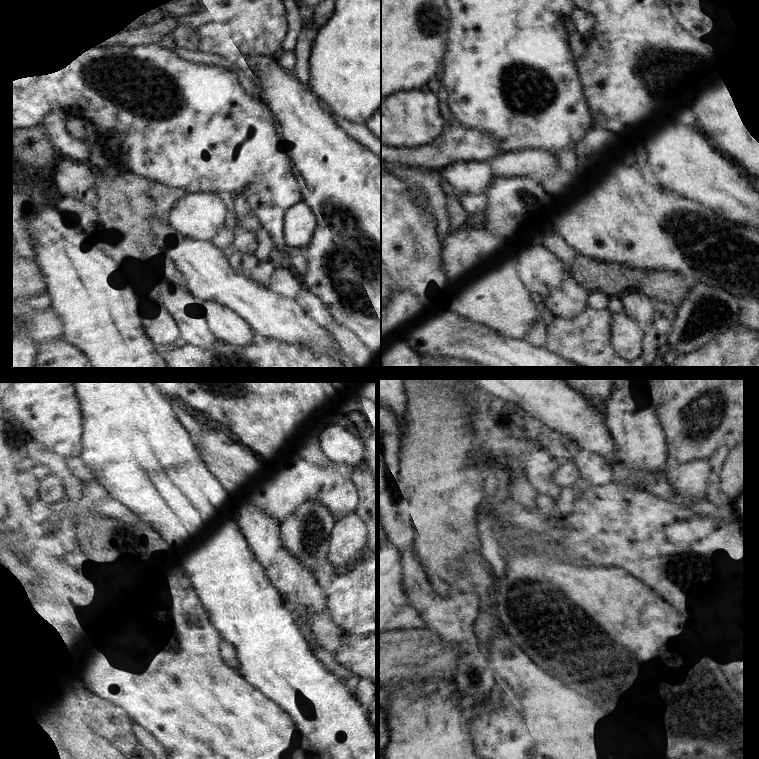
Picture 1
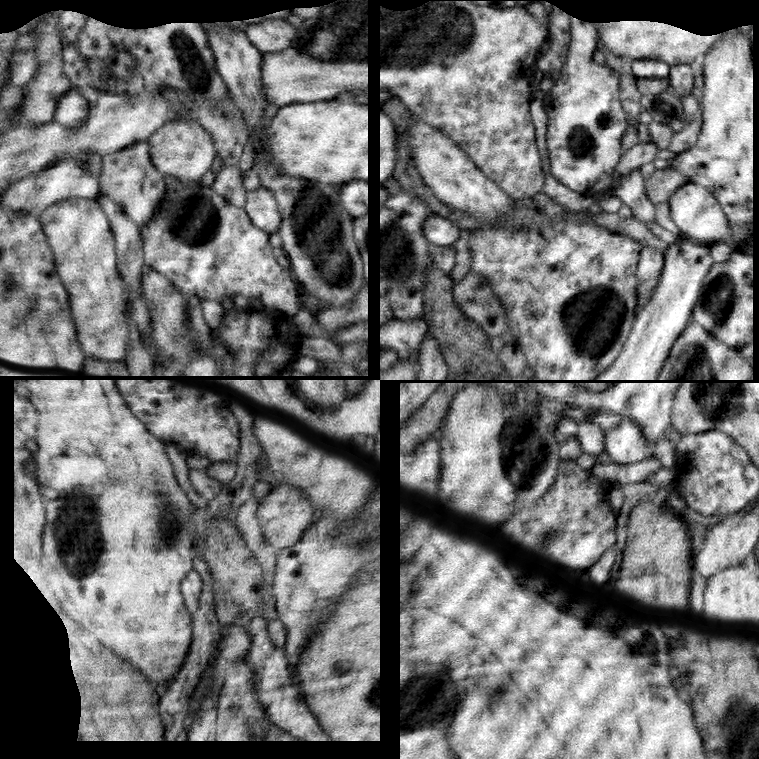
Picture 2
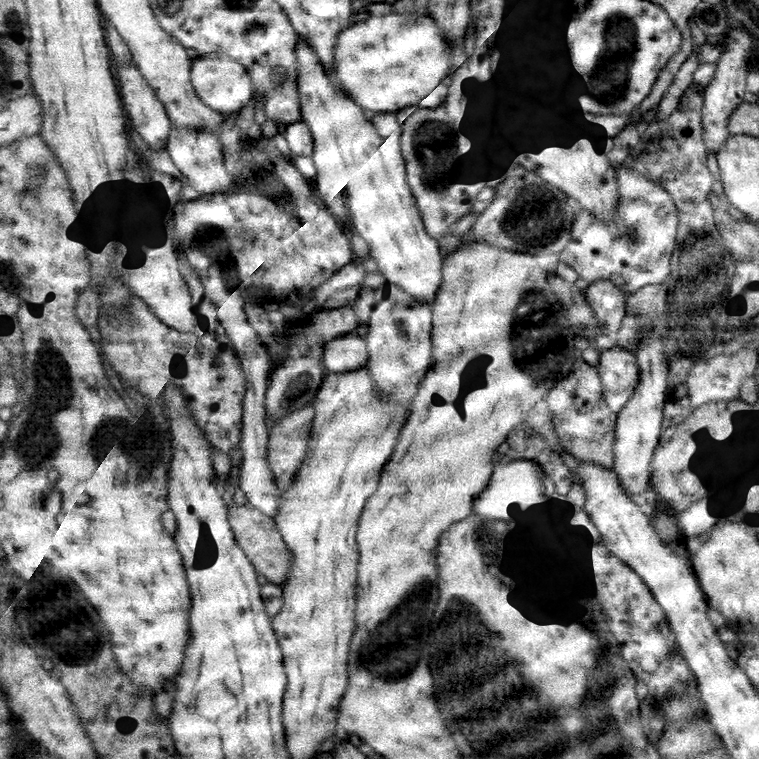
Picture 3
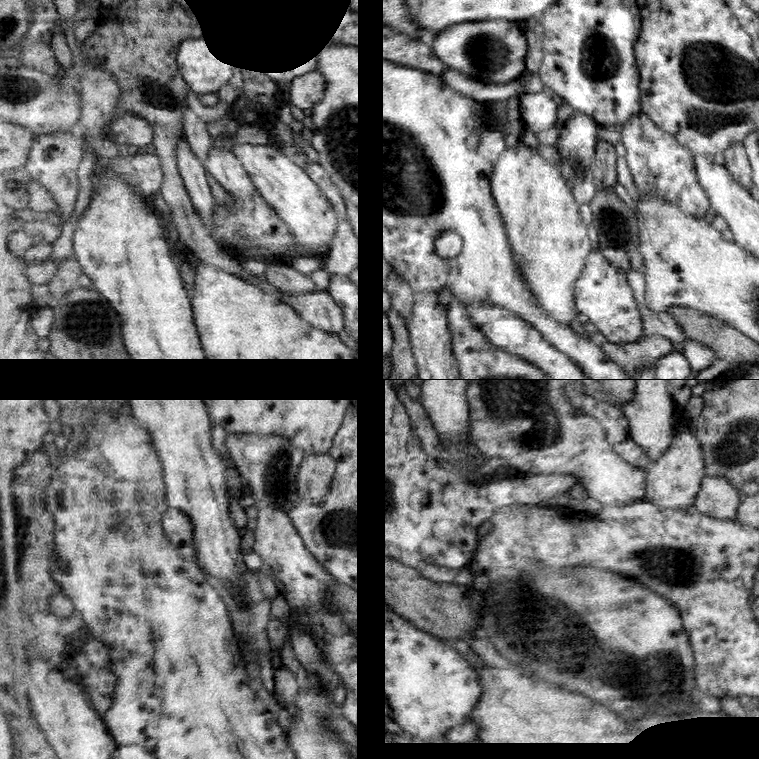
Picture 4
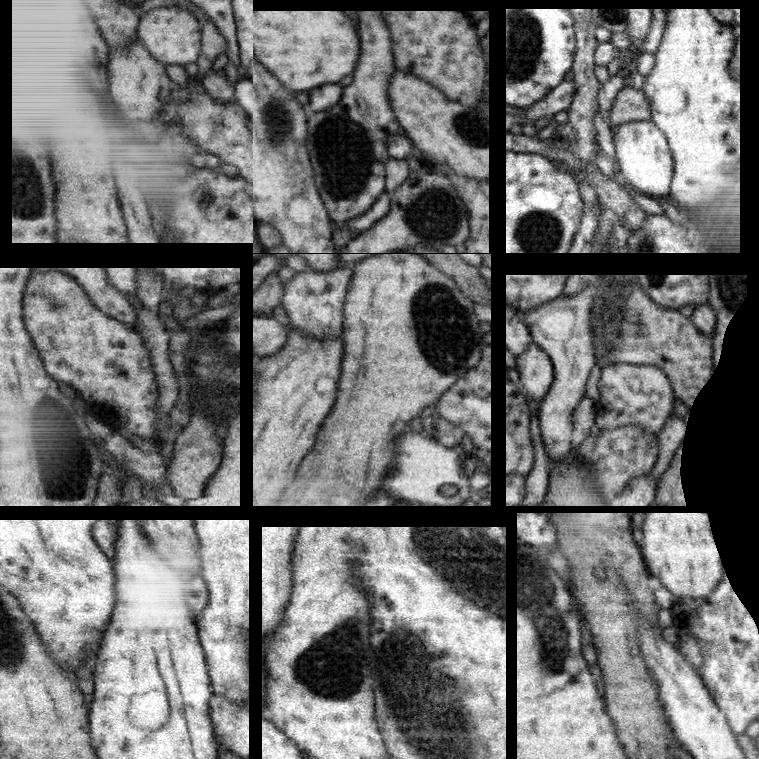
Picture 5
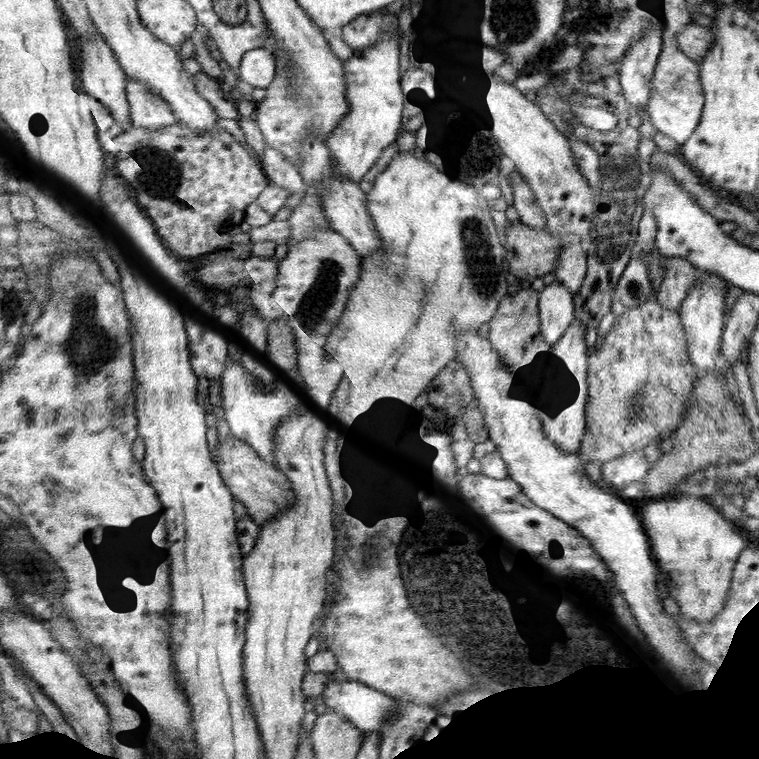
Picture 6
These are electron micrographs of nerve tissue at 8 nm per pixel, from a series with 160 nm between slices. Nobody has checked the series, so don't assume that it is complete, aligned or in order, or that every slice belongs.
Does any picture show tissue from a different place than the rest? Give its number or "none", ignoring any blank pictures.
none

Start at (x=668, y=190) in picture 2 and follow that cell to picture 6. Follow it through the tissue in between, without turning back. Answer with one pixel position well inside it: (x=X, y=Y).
(x=697, y=42)

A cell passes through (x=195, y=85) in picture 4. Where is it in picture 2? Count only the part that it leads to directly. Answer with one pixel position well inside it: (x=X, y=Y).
(x=185, y=150)

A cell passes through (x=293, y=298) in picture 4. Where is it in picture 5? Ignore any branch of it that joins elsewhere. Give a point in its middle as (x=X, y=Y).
(x=265, y=336)

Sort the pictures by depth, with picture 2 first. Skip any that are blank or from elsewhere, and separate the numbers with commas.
2, 5, 3, 6, 1, 4

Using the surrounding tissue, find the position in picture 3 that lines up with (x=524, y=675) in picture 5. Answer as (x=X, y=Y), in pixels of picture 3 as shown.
(x=578, y=683)

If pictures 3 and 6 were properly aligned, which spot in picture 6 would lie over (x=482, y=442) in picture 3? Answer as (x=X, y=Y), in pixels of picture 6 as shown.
(x=413, y=378)

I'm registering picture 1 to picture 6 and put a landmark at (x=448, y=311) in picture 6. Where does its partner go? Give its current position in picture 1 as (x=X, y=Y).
(x=501, y=346)

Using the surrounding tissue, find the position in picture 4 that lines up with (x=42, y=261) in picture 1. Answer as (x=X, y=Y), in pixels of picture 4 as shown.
(x=53, y=38)

